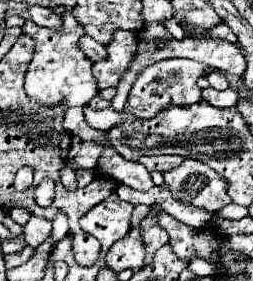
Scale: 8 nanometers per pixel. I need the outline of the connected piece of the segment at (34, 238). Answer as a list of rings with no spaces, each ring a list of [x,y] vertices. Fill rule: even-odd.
[[[30,216],[30,220],[24,226],[24,236],[26,236],[26,244],[28,246],[38,246],[42,244],[52,230],[52,222],[40,218],[40,216]]]

